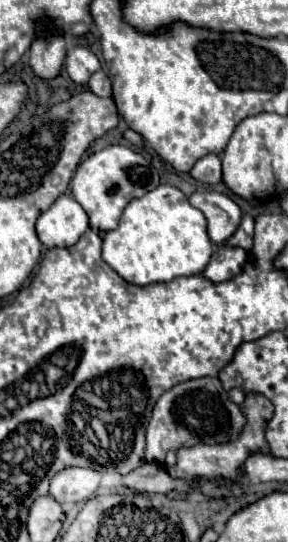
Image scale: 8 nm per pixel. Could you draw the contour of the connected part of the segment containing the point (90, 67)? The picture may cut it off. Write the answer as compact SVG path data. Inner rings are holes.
M73 47L67 51L67 61L65 61L65 67L67 67L67 73L69 77L79 83L79 85L85 85L89 81L89 77L101 69L101 63L97 59L97 55L87 49L87 47Z

